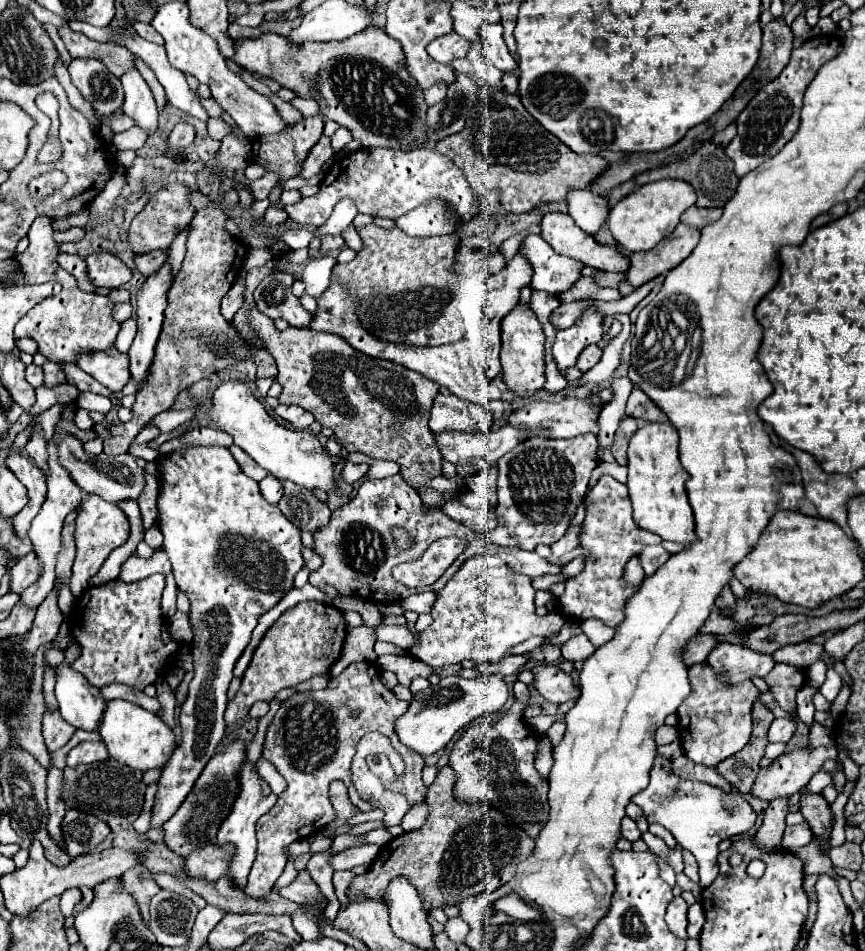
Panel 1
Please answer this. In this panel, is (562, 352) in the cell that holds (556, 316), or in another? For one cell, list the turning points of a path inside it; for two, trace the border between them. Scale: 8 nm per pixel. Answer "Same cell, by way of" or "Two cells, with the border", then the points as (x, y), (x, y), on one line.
Two cells, with the border (558, 332), (568, 329), (569, 327), (572, 327), (576, 323), (576, 320), (584, 313), (584, 310), (588, 307), (589, 303)

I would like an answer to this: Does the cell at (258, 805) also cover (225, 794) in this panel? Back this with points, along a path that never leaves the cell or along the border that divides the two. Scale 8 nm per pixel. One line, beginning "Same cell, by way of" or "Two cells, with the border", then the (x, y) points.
Two cells, with the border (216, 844), (220, 826), (231, 814), (236, 796), (239, 796), (240, 793), (240, 768), (248, 760)

